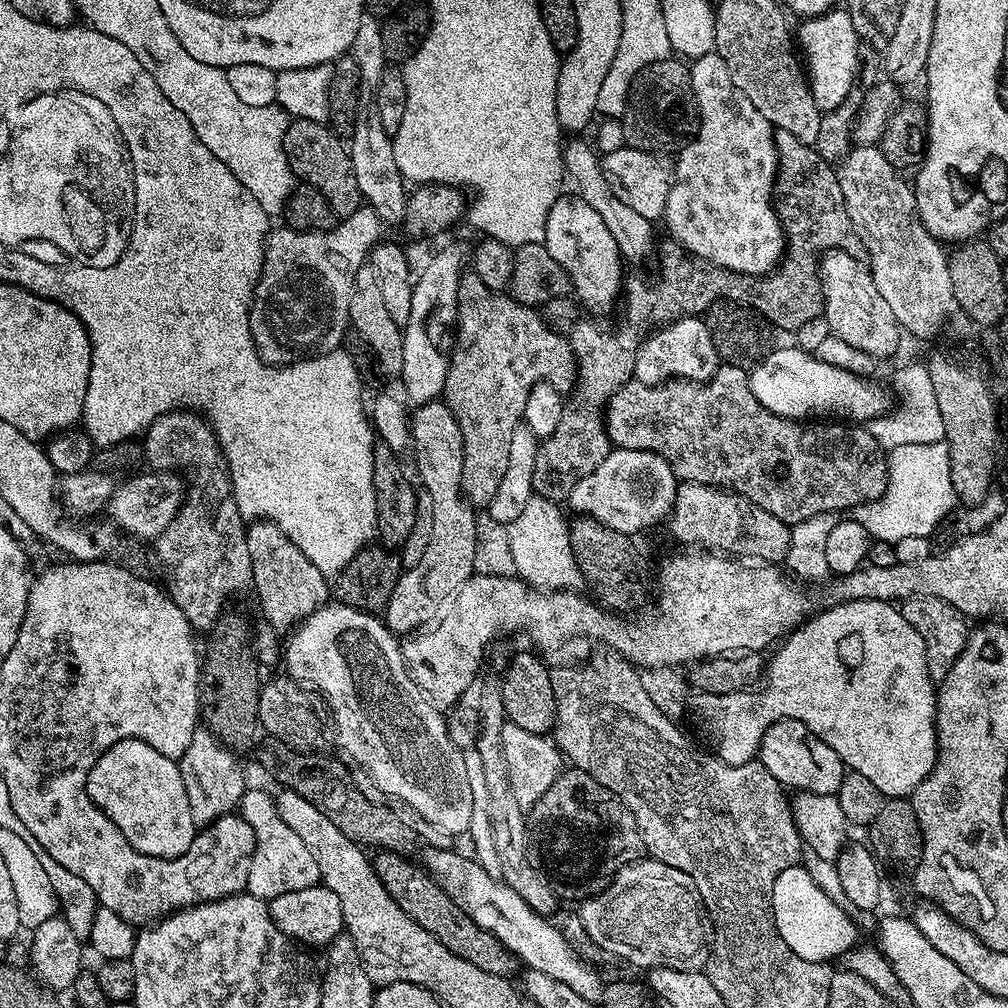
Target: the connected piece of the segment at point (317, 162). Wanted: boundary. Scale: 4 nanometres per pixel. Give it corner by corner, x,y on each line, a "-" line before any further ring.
293,119
284,135
284,153
297,181
318,189
330,202
337,218
354,214
362,207
358,182
354,182
354,166
348,157
345,141
327,123
318,120

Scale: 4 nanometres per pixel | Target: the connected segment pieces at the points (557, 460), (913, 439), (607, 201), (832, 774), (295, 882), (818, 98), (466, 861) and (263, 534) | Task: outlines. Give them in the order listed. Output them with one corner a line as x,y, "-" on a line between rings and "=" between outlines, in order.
777,131
776,159
778,171
774,189
774,207
780,217
780,225
784,231
786,251
778,267
767,276
747,276
741,272
731,272
709,260
693,256
675,240
668,238
659,245
660,280
652,281
648,276
629,275
622,284
622,304
624,300
624,317
617,322
616,328
607,328
604,324
595,324
588,318
580,319
566,335
568,345
576,359
576,382
567,397
562,418
554,434
543,437
536,449
534,462
534,478
532,491
535,495
557,502
567,501
568,495
589,476
596,467
608,457
614,445
608,438
606,427
606,412
608,399
616,393
617,388
627,384
636,375
636,352
644,343
650,330
663,326
682,316
700,316
708,311
711,304
719,300
733,300
736,304
746,304
760,313
773,329
785,328
788,334
795,333
798,326
810,322
810,318
818,318
824,310
824,285
820,274
820,257
823,253
833,252
836,248
854,258
867,261
868,251
862,238
856,233
856,228
850,222
850,214
846,210
846,202
842,198
842,186
838,186
836,168
829,161
816,153
815,147
789,132
=
920,362
902,367
895,374
892,384
893,391
898,391
902,398
900,406
875,418
868,426
869,432
880,447
889,452
900,446
929,445
930,442
944,440
947,432
943,425
942,414
939,413
938,400
934,395
934,386
931,385
927,365
=
572,138
572,140
563,145
564,153
564,170
565,173
576,183
576,188
580,191
580,196
585,200
587,207
598,213
602,222
606,222
606,227
610,229
610,234
614,234
614,242
618,242
618,250
621,257
629,265
640,264
648,255
655,253
658,248
658,239
656,240
656,232
653,221
642,218
642,214
630,210
630,206
626,206
626,202
622,202
622,198
618,198
618,194
612,189
612,185
608,183
607,176
604,175
604,166
601,157
598,155
597,149
591,143
588,144
584,138
=
779,720
766,730
760,743
758,762
774,774
779,784
788,790
803,790
814,794
835,796
844,781
845,767
842,758
797,720
=
249,787
240,800
238,812
246,822
250,822
251,839
256,840
252,848
252,861
248,864
247,895
270,902
276,896
306,890
321,883
318,862
314,862
310,846
306,846
306,842
302,842
302,838
298,838
298,834
294,834
286,822
282,822
271,791
268,793
260,788
=
837,6
831,12
810,16
798,28
798,48
806,65
806,75
812,85
812,97
821,113
833,112
850,94
850,86
858,82
858,69
862,64
862,41
856,36
854,22
843,7
=
428,848
424,852
422,867
478,927
494,934
525,969
538,972
554,982
562,982
570,986
574,994
586,998
586,1002
599,1005
605,981
600,980
599,974
586,961
580,960
571,942
548,921
551,919
526,906
510,886
491,876
479,860
468,856
459,856
448,848
=
253,521
246,529
250,553
253,591
262,612
261,619
278,632
295,627
330,598
330,584
324,572
295,546
288,535
272,521

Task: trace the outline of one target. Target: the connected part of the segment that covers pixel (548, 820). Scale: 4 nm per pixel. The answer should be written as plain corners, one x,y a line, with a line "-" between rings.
572,766
569,769
569,772
568,769
561,771
554,786
550,786
550,790
546,790
546,794
542,794
542,798
538,798
538,802
530,810
530,832
534,837
534,852
539,867
548,875
553,892
561,901
583,902
607,888
608,881
627,864
641,859
644,843
634,814
614,793
590,778
590,774
586,774
581,768

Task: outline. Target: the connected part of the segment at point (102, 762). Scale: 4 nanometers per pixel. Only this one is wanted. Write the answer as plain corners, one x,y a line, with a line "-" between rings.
119,740
94,762
84,789
94,806
126,834
126,842
134,850
173,860
190,850
198,826
192,821
179,763
168,756
171,755
167,751
141,740

